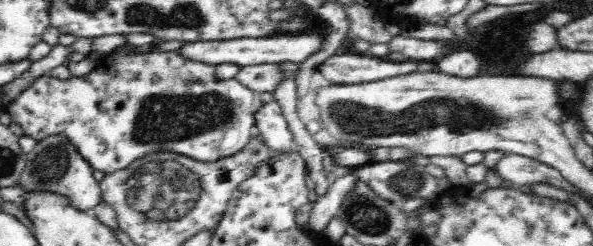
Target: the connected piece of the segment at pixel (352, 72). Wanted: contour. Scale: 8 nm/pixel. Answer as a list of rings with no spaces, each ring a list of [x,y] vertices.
[[[355,54],[335,55],[317,67],[323,78],[330,84],[354,85],[372,83],[391,77],[415,74],[416,72],[437,72],[433,63],[405,60],[390,62],[375,56],[357,56]]]

